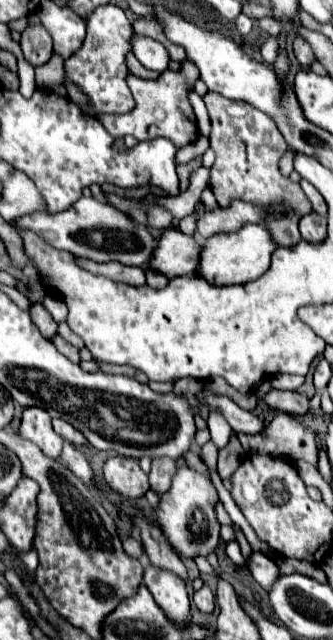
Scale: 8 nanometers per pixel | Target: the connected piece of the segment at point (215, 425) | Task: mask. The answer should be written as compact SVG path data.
M209 413L207 423L209 423L209 431L211 431L211 441L215 443L217 449L223 449L233 435L231 425L225 421L225 417L221 413Z

